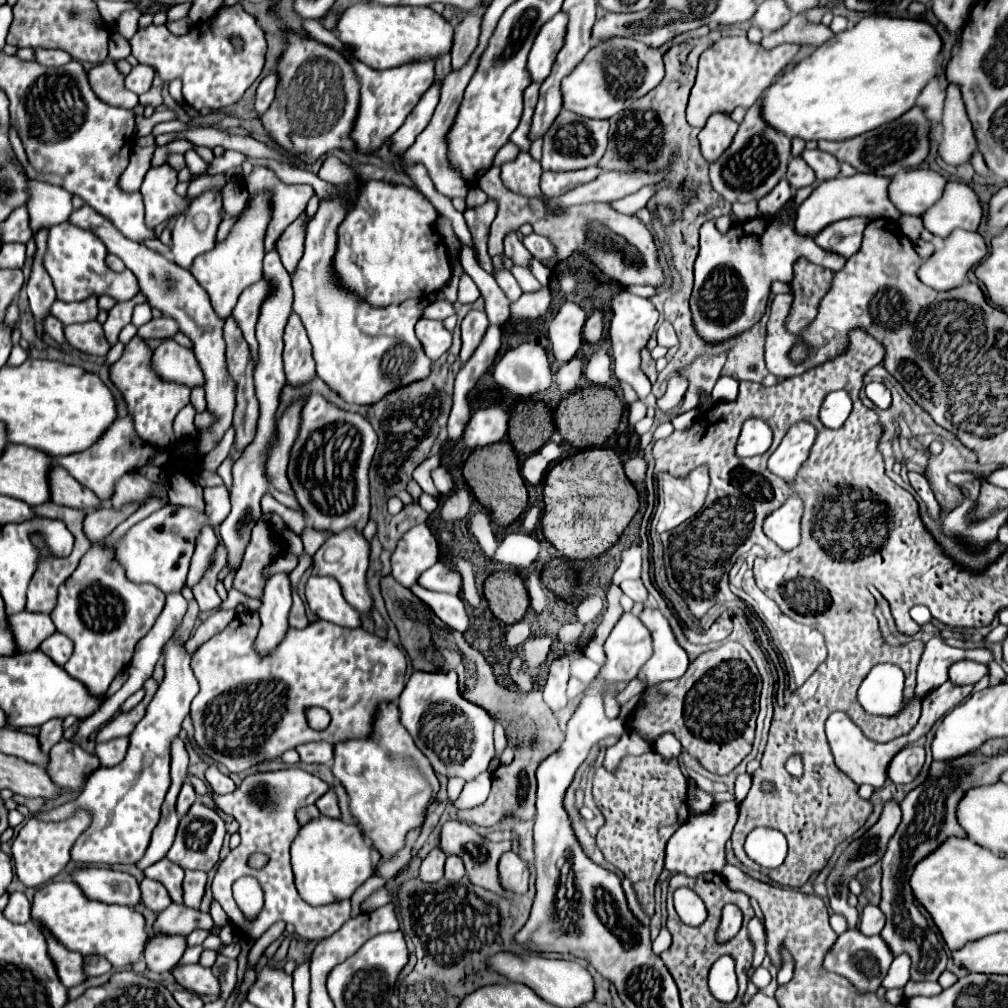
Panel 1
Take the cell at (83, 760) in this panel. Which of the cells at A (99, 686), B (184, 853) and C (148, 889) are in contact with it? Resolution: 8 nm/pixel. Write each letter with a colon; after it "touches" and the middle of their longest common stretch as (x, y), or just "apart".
A: apart
B: apart
C: apart

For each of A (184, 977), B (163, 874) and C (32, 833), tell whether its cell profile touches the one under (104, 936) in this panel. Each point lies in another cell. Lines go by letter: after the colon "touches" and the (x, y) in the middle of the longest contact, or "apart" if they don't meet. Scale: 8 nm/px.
A: apart
B: apart
C: touches (43, 884)

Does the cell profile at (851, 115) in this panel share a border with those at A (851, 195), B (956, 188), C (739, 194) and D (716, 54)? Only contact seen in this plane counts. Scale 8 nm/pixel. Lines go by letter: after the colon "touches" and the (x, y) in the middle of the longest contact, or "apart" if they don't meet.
A: apart
B: apart
C: touches (769, 126)
D: touches (771, 82)

